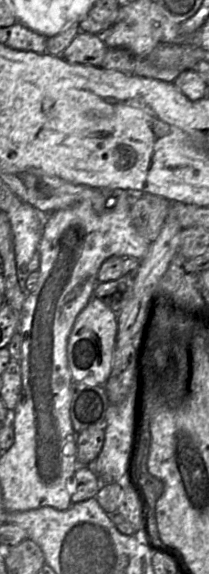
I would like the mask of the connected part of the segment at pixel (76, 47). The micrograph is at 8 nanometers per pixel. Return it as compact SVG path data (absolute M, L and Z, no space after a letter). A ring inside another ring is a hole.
M81 32L64 50L62 57L73 64L100 66L108 46L99 35Z

